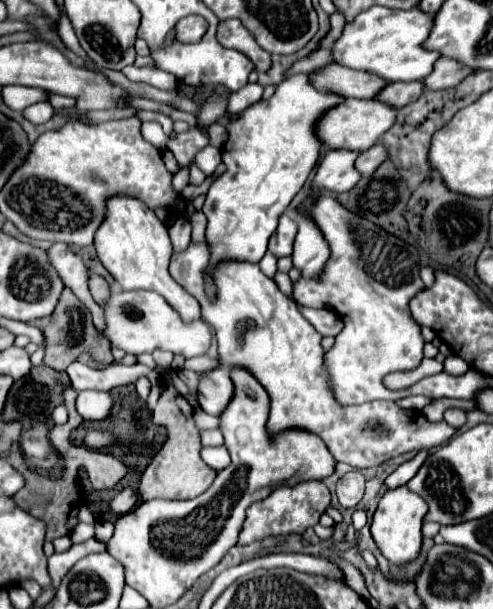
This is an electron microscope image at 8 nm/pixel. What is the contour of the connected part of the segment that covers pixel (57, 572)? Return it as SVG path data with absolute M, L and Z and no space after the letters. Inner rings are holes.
M89 539L85 543L79 543L79 545L71 545L67 551L63 553L53 553L49 557L49 577L51 577L51 585L57 589L59 587L59 581L61 577L83 557L83 555L89 555L89 553L95 553L95 551L105 551L105 545L99 543L97 539Z

